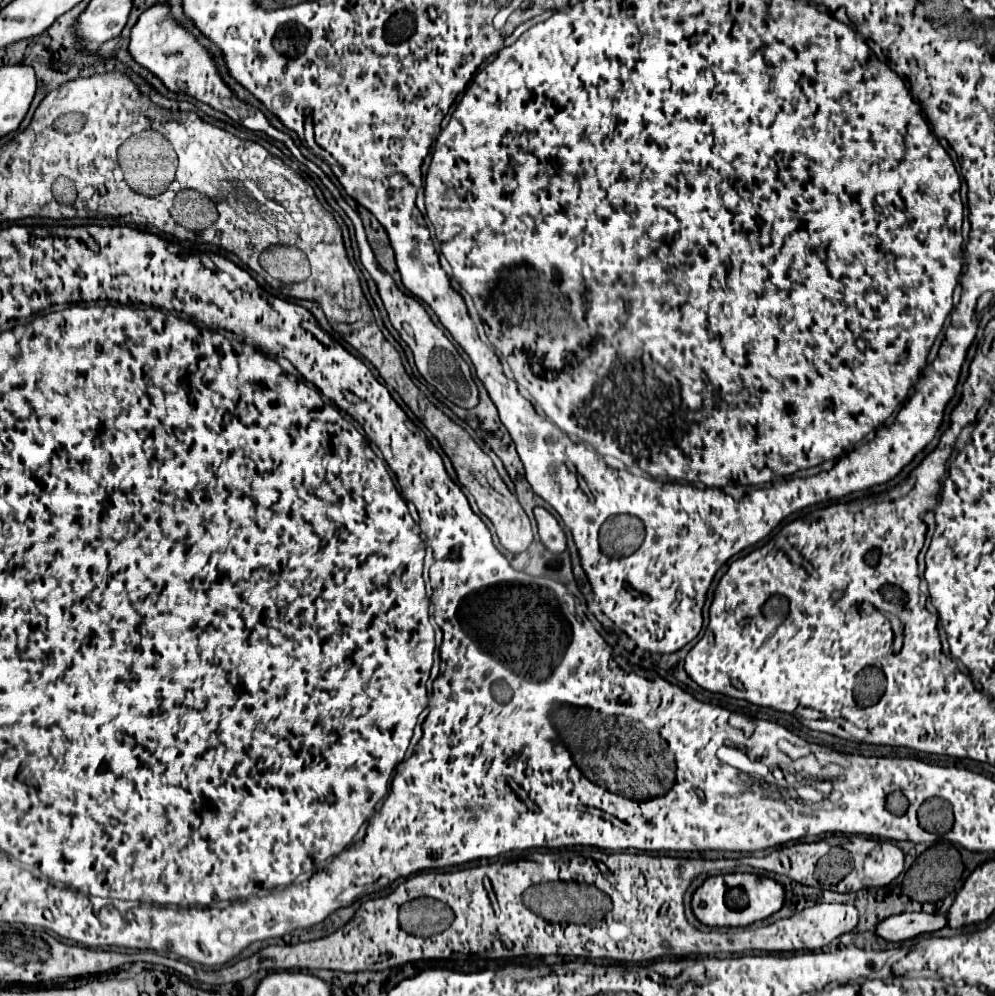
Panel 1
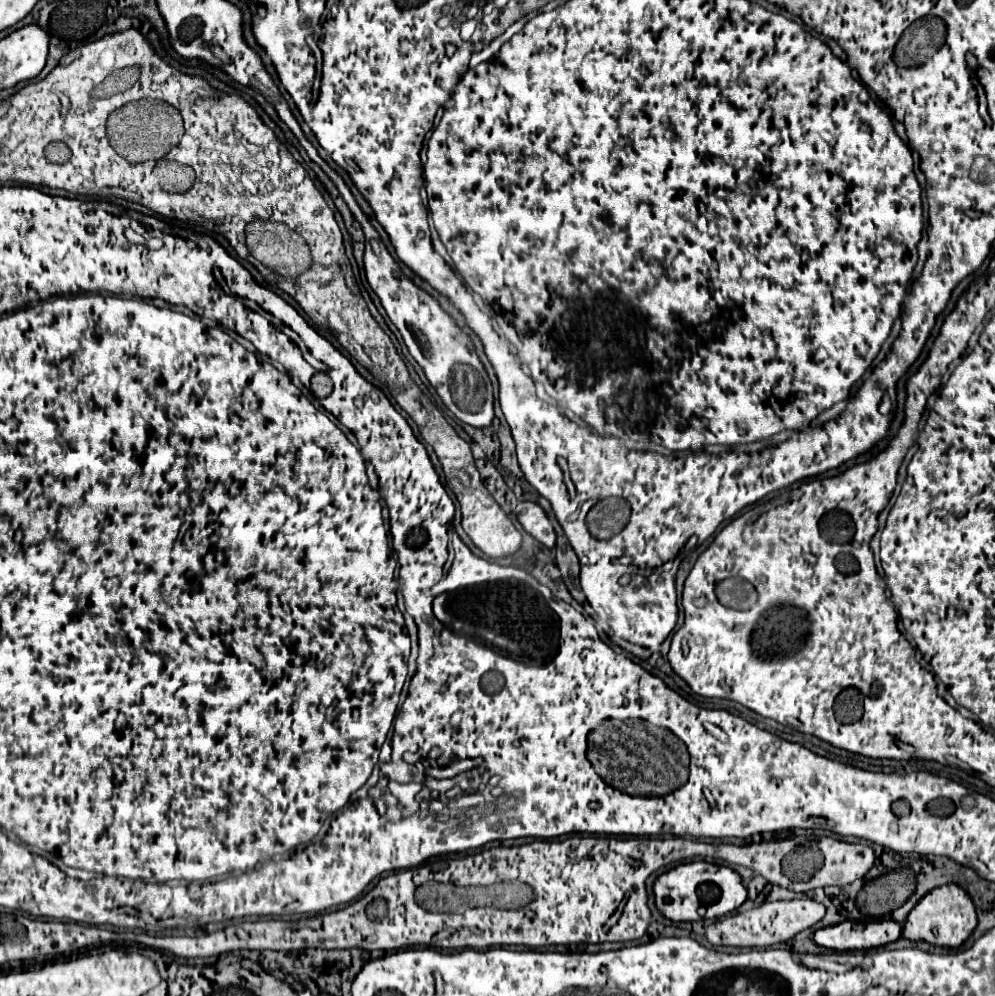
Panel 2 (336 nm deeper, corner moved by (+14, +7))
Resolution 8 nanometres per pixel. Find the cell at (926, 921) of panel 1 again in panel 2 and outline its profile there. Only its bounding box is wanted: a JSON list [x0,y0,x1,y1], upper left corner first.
[814,921,902,951]

